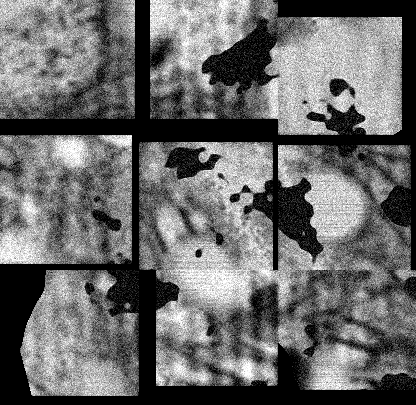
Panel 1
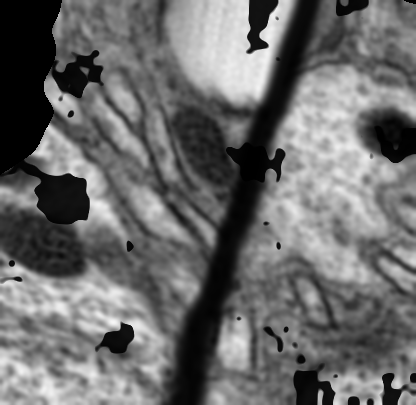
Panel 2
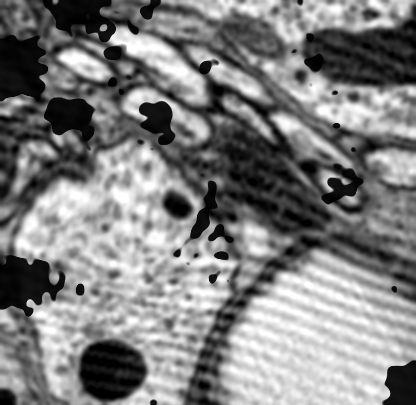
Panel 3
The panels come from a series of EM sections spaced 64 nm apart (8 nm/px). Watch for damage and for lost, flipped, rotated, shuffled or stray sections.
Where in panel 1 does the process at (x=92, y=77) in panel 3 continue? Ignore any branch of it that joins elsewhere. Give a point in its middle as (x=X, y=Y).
(x=174, y=234)

